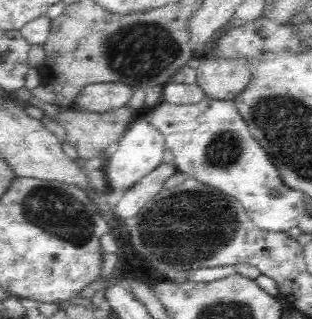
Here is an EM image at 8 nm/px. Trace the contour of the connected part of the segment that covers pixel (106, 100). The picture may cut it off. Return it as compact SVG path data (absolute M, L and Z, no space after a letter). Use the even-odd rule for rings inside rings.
M94 83L85 86L74 99L73 106L77 109L96 114L107 113L114 109L127 106L133 95L134 88L126 83Z

